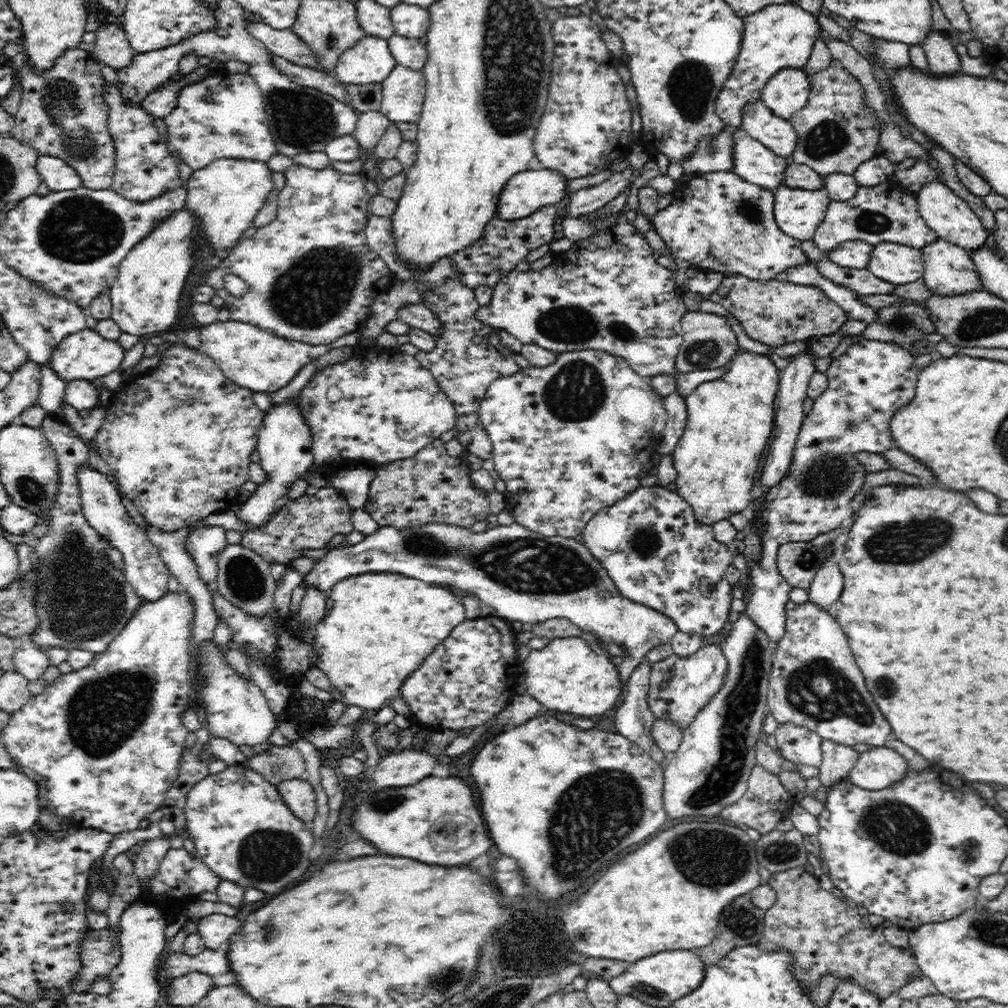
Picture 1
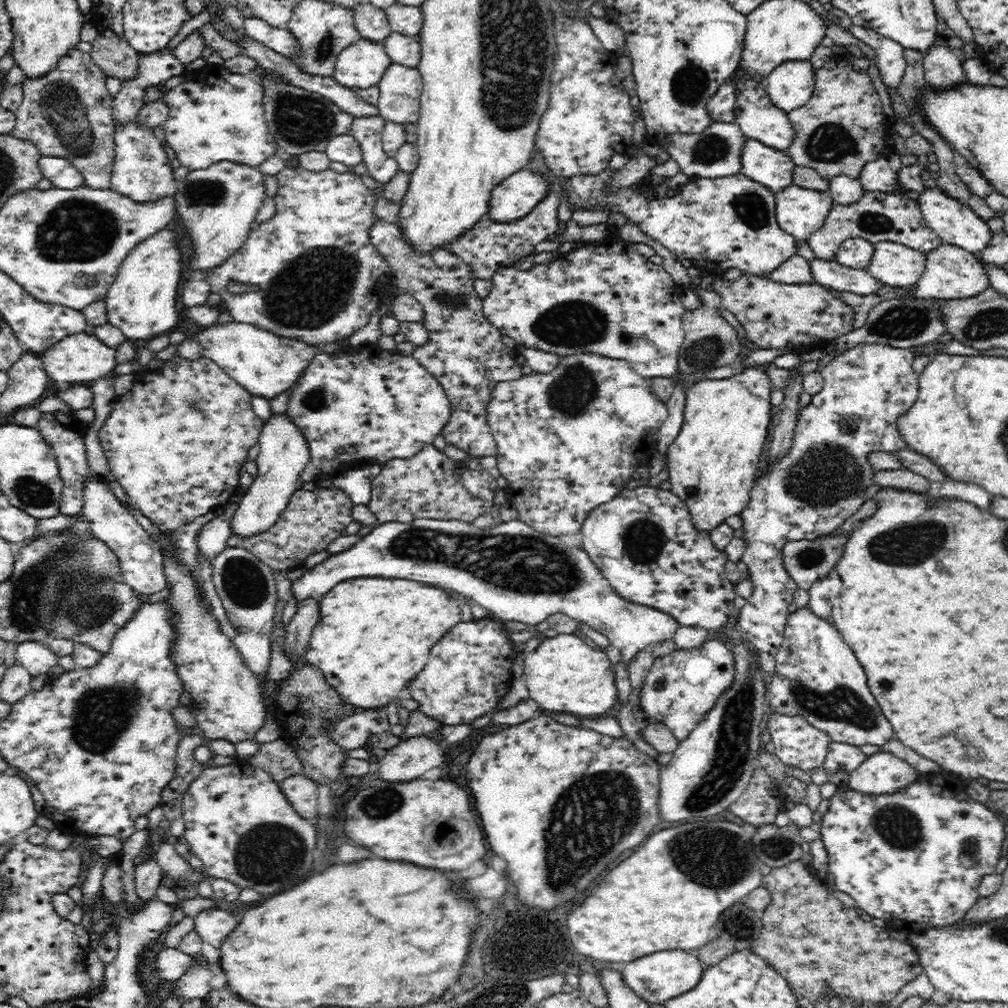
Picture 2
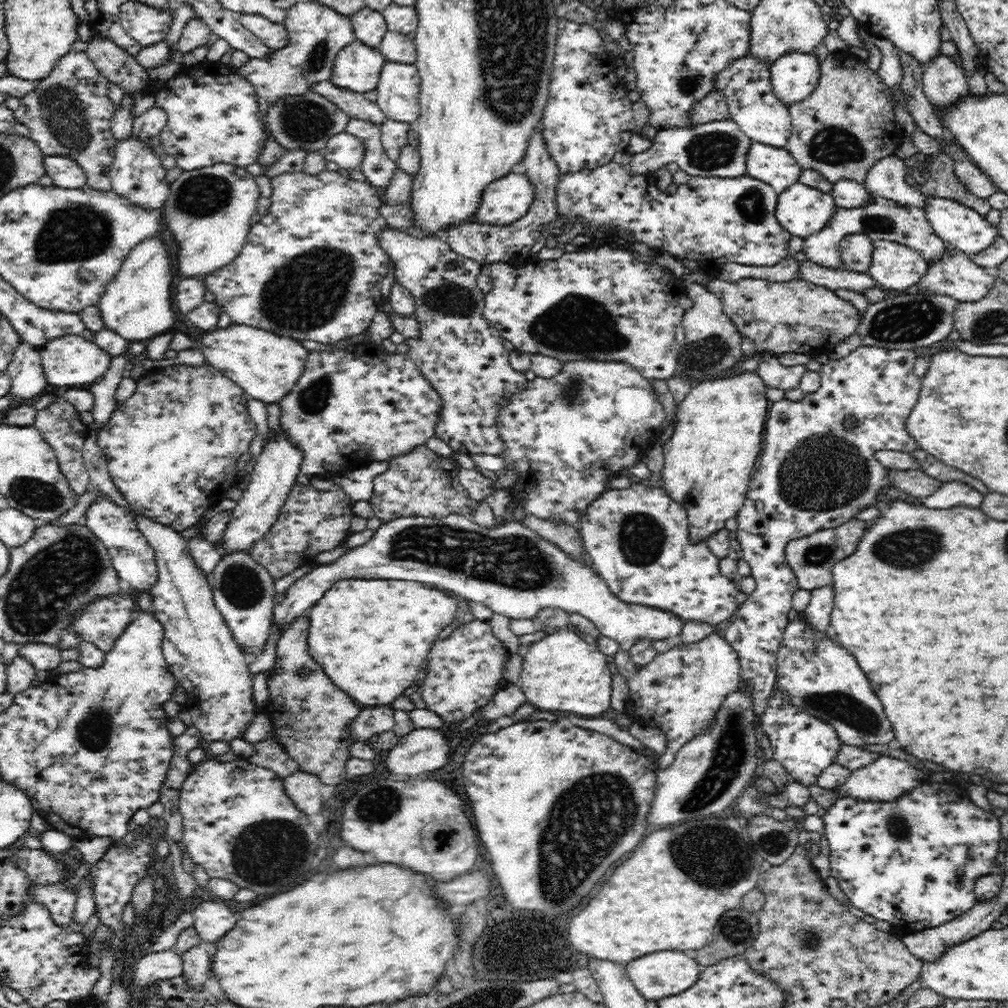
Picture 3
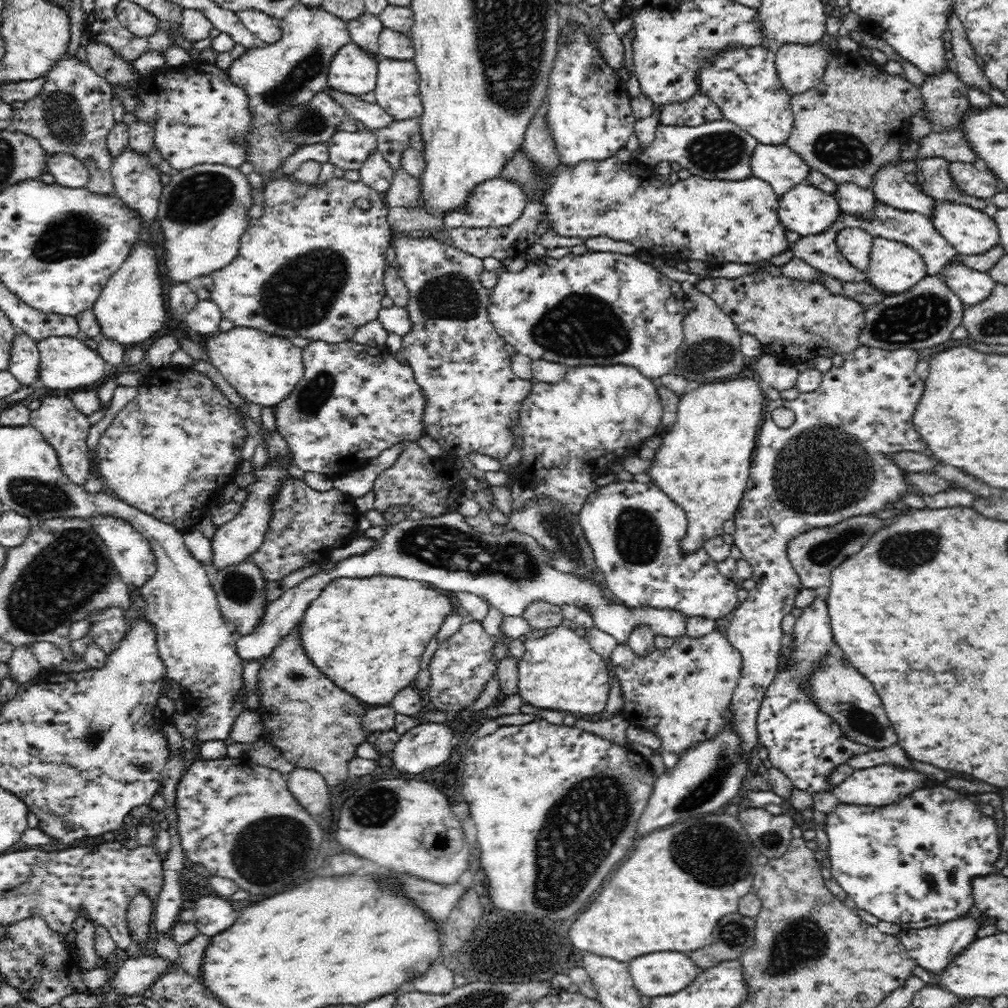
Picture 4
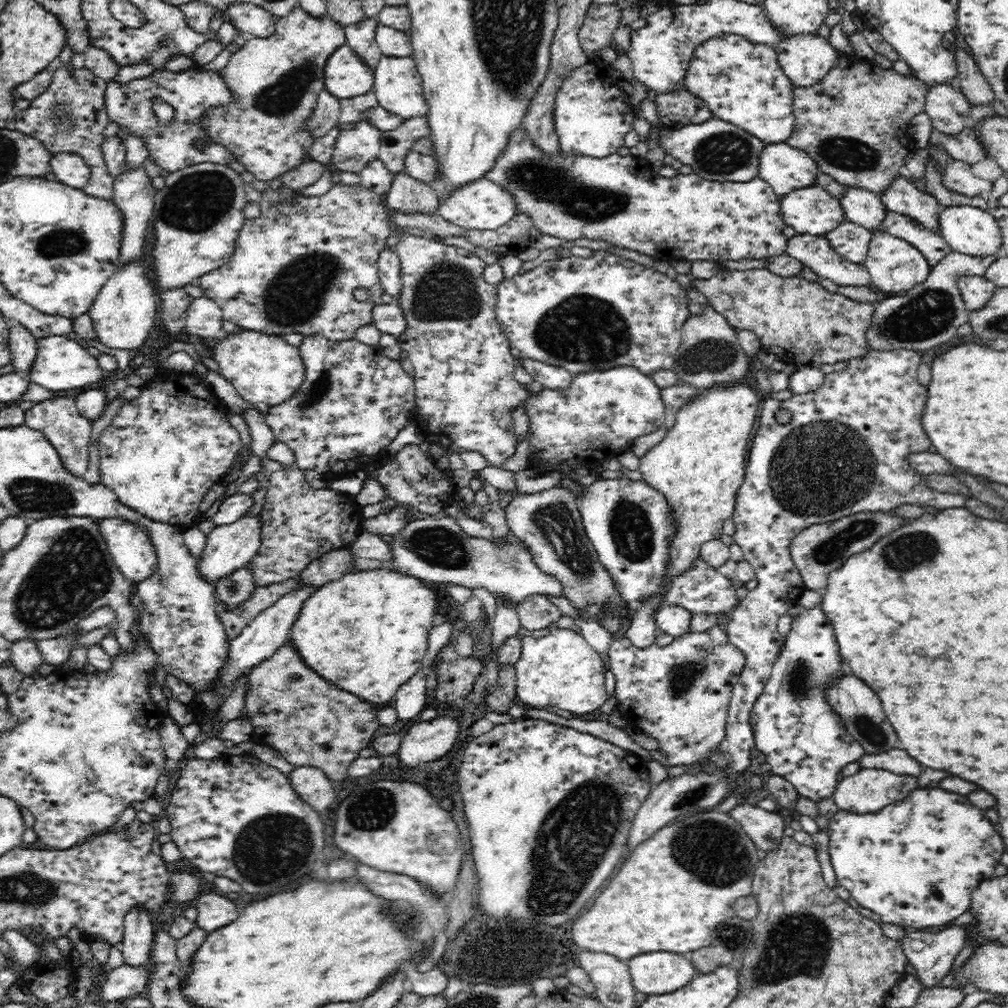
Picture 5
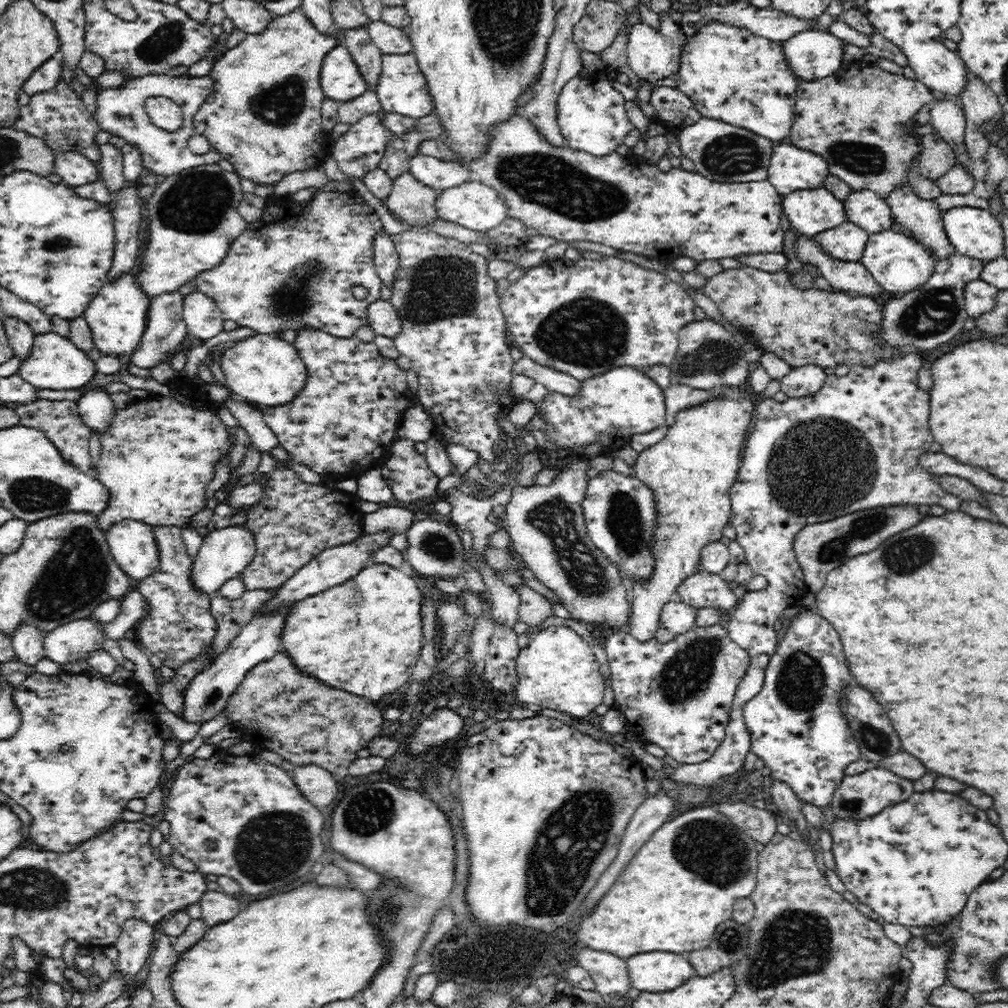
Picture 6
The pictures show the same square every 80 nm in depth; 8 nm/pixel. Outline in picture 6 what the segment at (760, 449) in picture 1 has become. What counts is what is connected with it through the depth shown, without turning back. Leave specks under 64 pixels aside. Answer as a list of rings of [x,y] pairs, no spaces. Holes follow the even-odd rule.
[[[718,397],[707,400],[698,406],[676,413],[674,424],[668,427],[666,436],[659,442],[642,451],[634,468],[634,477],[640,480],[652,492],[656,507],[656,520],[651,530],[649,548],[651,552],[651,571],[648,578],[632,580],[632,604],[629,633],[638,639],[655,638],[660,626],[659,620],[664,605],[670,596],[677,592],[682,582],[700,570],[701,550],[706,545],[719,541],[723,530],[730,521],[730,488],[738,479],[741,466],[739,451],[746,440],[750,422],[752,422],[754,404],[748,397],[732,400]]]

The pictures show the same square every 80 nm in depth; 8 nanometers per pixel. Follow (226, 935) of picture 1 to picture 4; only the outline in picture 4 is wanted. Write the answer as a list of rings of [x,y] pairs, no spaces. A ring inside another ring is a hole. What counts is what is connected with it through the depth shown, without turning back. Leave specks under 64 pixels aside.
[[[204,895],[195,902],[194,925],[206,937],[214,937],[219,931],[232,927],[238,918],[238,912],[230,900],[217,895]]]

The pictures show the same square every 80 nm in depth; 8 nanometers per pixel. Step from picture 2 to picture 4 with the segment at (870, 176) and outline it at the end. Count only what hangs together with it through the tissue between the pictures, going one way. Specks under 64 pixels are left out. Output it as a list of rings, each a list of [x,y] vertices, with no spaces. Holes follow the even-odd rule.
[[[888,164],[876,174],[872,186],[877,200],[906,212],[918,212],[928,219],[935,205],[935,198],[924,194],[919,185],[900,168],[900,164]]]

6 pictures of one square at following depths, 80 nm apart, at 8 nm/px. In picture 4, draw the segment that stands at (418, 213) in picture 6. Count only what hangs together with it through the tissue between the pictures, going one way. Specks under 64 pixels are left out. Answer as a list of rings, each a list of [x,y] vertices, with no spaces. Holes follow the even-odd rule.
[[[402,167],[393,170],[392,184],[384,195],[385,203],[390,208],[423,206],[420,179],[408,174]]]

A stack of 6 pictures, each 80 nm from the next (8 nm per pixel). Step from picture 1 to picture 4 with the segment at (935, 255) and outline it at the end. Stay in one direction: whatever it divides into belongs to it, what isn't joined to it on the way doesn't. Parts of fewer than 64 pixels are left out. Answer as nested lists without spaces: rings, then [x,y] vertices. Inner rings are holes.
[[[962,261],[948,263],[940,273],[945,283],[966,306],[980,304],[997,283],[989,273],[969,269]]]

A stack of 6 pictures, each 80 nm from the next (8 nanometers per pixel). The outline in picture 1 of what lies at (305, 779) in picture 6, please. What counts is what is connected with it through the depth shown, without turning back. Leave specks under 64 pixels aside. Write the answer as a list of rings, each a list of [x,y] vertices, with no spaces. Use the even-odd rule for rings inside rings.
[[[292,778],[279,782],[277,789],[286,806],[302,822],[311,825],[316,816],[316,794],[312,785],[306,780]]]

